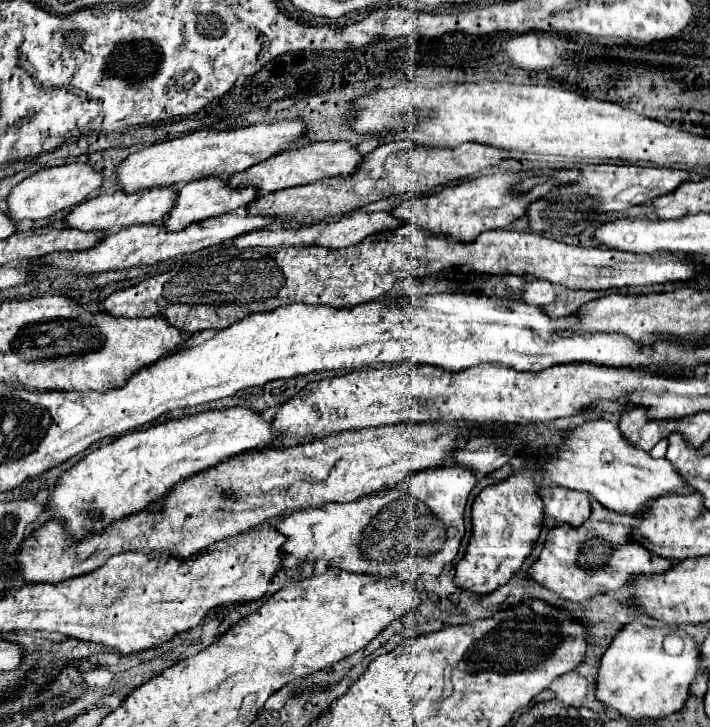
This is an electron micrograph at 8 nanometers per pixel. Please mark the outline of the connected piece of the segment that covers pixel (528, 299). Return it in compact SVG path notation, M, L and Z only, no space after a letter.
M530 278L528 284L524 286L524 298L522 298L526 304L532 304L532 306L544 306L544 304L550 304L556 300L556 290L554 290L554 284L546 282L546 280L536 280L536 278Z

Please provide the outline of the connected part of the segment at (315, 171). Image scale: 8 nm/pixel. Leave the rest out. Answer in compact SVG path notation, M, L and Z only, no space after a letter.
M312 142L298 150L288 150L288 152L276 154L274 158L268 158L268 162L260 162L258 166L252 166L250 170L240 172L240 186L246 186L246 184L254 186L256 190L260 190L260 194L266 196L276 190L312 184L322 178L350 176L356 172L356 168L362 160L364 160L364 156L350 142Z

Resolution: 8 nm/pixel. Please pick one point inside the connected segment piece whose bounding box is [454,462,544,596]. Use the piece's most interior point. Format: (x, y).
(507, 517)

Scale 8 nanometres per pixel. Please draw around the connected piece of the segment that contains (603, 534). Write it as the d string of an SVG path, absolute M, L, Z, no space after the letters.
M586 520L582 526L554 526L546 534L544 548L538 560L528 568L528 576L540 586L556 592L570 602L582 602L604 590L616 590L630 582L634 574L660 574L674 562L648 552L644 546L628 540L630 526Z

